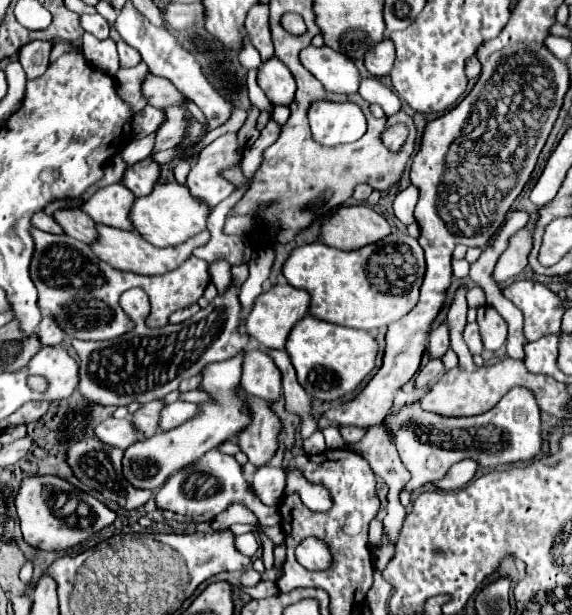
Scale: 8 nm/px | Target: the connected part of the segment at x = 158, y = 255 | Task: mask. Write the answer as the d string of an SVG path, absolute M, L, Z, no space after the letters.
M97 225L97 231L99 231L99 239L91 245L93 253L99 255L99 259L105 259L115 269L133 271L133 273L141 273L141 275L169 273L169 271L177 269L185 259L189 259L195 247L201 247L209 241L209 231L203 231L177 247L163 247L161 249L161 247L149 245L149 241L141 239L141 235L137 235L137 231L123 231L123 229L113 229L107 225Z

